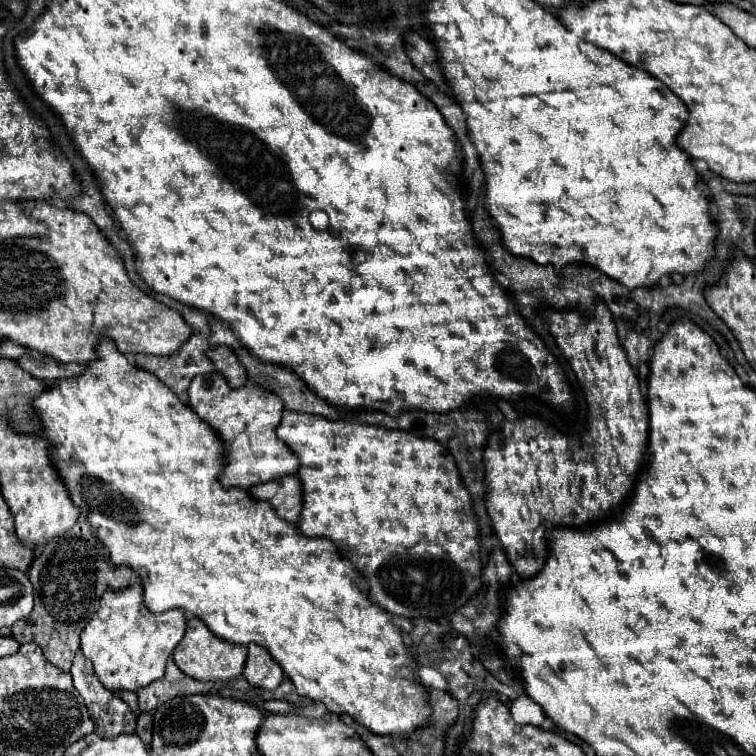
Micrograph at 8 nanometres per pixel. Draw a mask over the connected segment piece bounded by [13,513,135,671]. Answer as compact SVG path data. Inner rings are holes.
M85 513L61 537L45 543L43 551L35 557L29 579L35 589L33 613L13 625L13 639L17 643L37 643L45 657L59 669L69 671L69 665L79 651L79 637L89 617L99 609L99 599L105 589L121 589L133 581L135 573L127 565L113 565L107 557L103 543L87 523Z

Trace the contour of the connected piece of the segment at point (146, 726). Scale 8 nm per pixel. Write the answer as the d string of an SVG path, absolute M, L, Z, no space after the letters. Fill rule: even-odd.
M141 713L141 715L137 717L137 731L135 731L135 733L145 741L147 747L151 745L151 727L153 727L151 715L149 715L149 713Z

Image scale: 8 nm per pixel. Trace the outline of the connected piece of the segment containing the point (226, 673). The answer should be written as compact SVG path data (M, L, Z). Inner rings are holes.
M191 617L187 621L187 633L183 641L173 651L175 665L189 677L199 681L229 681L243 673L243 665L247 659L247 647L233 645L229 641L223 641L221 637L213 635L207 625L201 625L201 619Z

